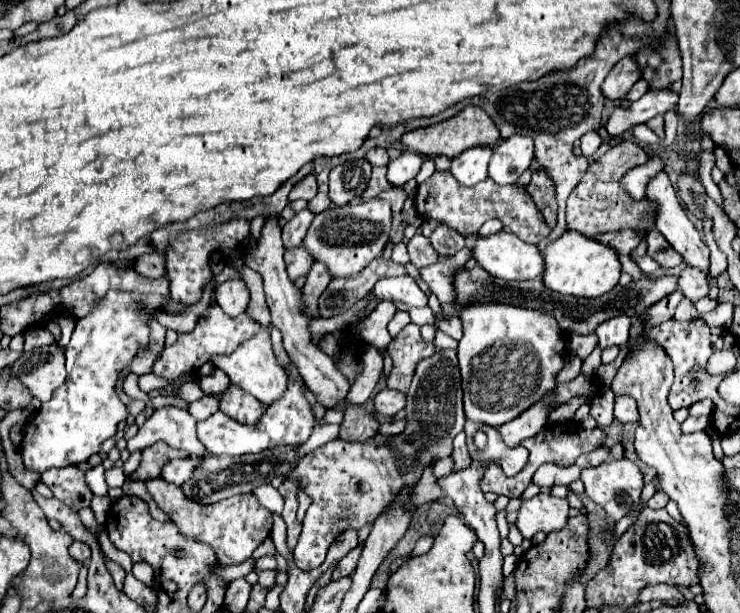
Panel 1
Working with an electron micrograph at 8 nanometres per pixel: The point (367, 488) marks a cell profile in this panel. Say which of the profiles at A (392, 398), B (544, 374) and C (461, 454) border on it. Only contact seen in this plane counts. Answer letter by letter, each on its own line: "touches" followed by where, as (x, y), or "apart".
A: touches (404, 402)
B: touches (461, 385)
C: touches (452, 441)

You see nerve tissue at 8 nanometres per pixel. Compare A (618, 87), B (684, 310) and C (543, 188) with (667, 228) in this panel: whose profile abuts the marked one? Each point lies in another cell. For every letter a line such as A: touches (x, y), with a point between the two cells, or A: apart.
A: apart
B: apart
C: apart

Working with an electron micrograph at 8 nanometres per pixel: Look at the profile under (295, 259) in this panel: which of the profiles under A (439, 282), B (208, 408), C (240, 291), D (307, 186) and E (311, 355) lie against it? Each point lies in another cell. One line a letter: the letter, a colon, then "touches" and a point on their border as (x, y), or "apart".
A: apart
B: apart
C: apart
D: apart
E: touches (286, 268)

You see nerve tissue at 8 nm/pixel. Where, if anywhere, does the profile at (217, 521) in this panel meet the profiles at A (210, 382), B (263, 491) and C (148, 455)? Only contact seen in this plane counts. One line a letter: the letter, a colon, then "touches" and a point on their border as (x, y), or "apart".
A: apart
B: touches (261, 504)
C: touches (151, 477)

